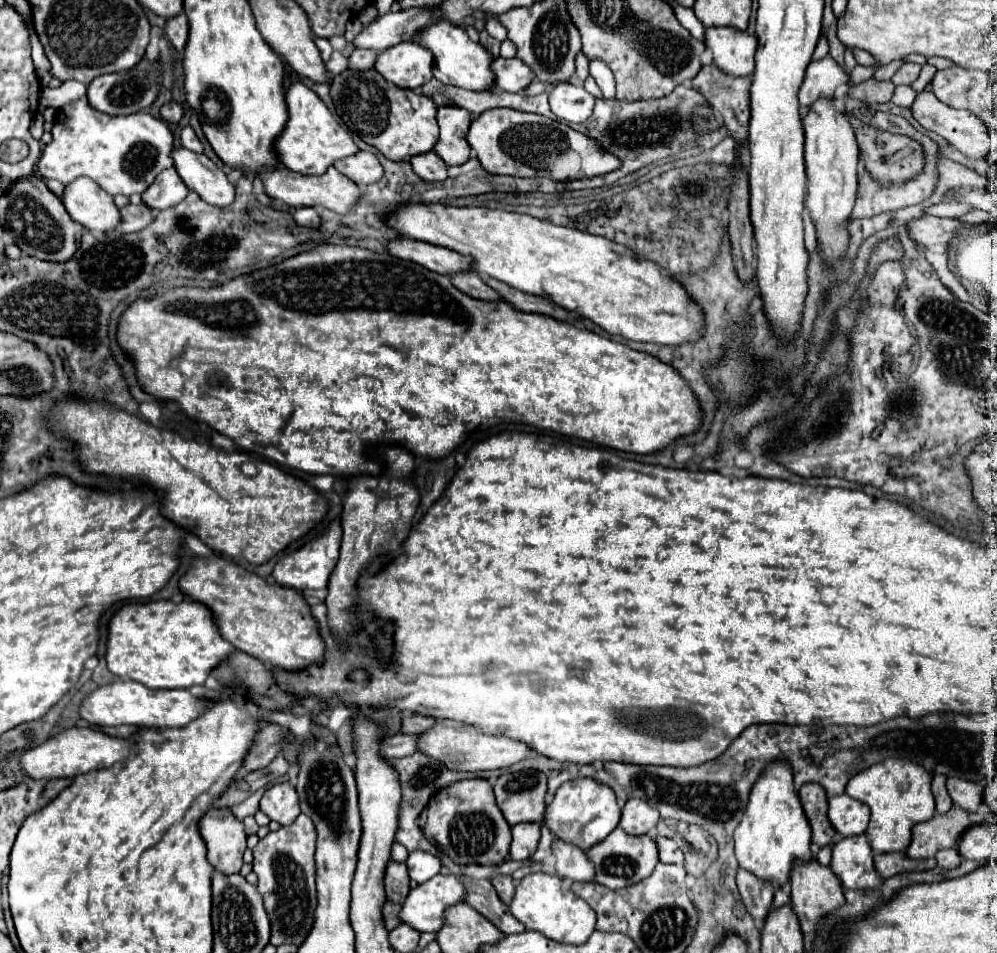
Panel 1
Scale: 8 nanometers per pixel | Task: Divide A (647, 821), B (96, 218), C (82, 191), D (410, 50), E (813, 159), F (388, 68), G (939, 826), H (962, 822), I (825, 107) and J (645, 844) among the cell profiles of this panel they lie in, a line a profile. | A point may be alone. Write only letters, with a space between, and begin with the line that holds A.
A
B C
D F
E I
G H
J

